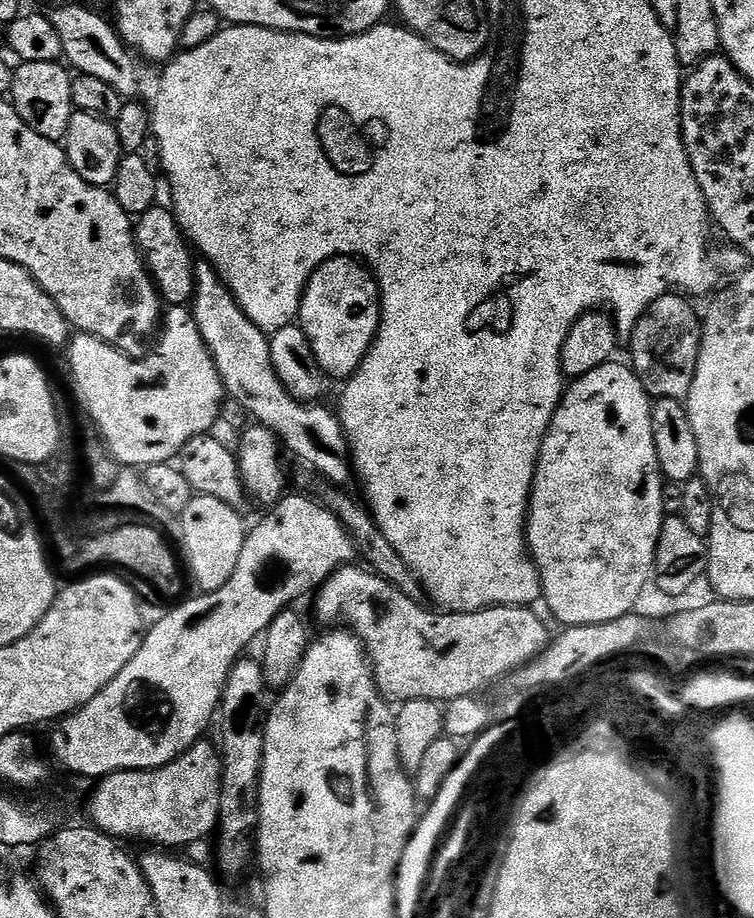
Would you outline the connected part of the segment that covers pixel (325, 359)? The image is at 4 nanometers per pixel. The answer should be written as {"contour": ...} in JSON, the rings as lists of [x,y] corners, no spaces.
{"contour":[[[330,256],[325,264],[318,266],[318,270],[308,280],[304,295],[298,301],[299,307],[298,323],[304,329],[306,338],[310,338],[314,358],[318,358],[318,366],[324,371],[325,377],[332,379],[333,376],[334,379],[340,380],[339,382],[347,381],[366,358],[376,332],[380,329],[382,293],[379,280],[359,259],[351,256]]]}

